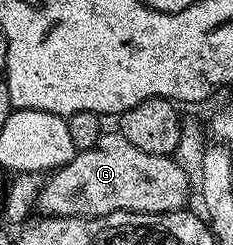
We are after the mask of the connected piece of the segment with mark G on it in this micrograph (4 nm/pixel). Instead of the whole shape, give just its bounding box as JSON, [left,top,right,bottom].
[36,132,191,218]

